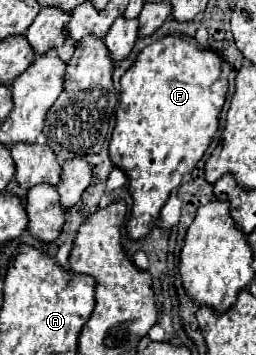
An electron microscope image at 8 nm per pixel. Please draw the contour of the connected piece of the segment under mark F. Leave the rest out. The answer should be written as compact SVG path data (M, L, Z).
M168 34L168 36L160 38L160 40L156 40L154 44L146 46L138 54L136 62L132 64L132 68L128 68L126 74L122 76L122 80L120 80L120 104L116 108L116 126L112 130L112 140L110 140L110 158L112 158L112 162L116 166L120 166L122 170L126 170L128 180L130 180L130 192L132 192L132 198L134 198L134 206L132 206L132 212L130 212L130 218L128 218L128 224L126 224L126 230L128 230L130 238L134 238L134 240L142 238L142 236L146 236L158 224L160 210L166 204L166 200L170 198L170 192L180 186L184 174L188 174L188 172L194 170L194 166L204 156L206 148L210 146L210 142L212 142L212 138L214 138L214 134L216 134L216 130L220 126L220 112L222 112L222 106L224 106L226 94L228 94L228 80L226 80L226 76L222 72L222 66L224 66L222 56L216 54L216 52L212 52L212 50L208 50L208 48L202 48L196 38L192 38L188 34Z

